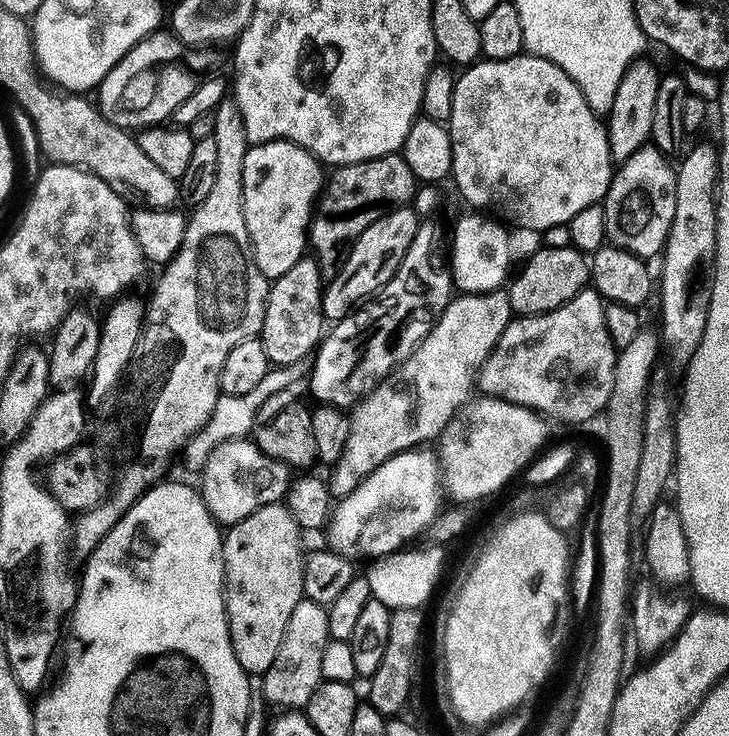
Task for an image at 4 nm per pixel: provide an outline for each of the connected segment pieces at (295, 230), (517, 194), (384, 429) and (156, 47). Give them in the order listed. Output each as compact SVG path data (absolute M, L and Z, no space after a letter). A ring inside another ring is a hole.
M271 140L269 144L249 147L244 175L246 230L250 230L250 242L256 255L258 270L262 270L262 274L270 282L275 282L284 274L288 274L309 251L308 230L312 227L314 209L317 207L325 183L325 165L302 146L292 144L289 140Z
M521 54L508 61L494 61L485 59L477 62L467 69L468 72L456 81L454 90L454 114L450 121L450 131L452 133L452 149L454 150L454 166L452 176L456 184L460 187L460 192L464 195L464 200L468 204L473 204L476 208L481 208L484 212L493 212L493 217L499 218L505 225L513 224L516 228L525 228L528 232L543 234L550 231L554 226L569 225L582 210L590 206L600 204L610 190L614 161L610 150L610 138L605 121L588 105L588 99L584 96L584 91L579 84L575 84L564 71L554 62L550 62L541 56L531 54Z
M499 290L484 295L460 294L453 299L445 312L439 313L432 325L432 333L420 343L414 355L405 360L399 369L400 385L397 388L381 386L359 405L352 420L352 434L341 460L331 469L330 492L333 497L343 498L354 494L358 486L370 474L374 474L386 462L390 462L403 452L423 449L431 440L439 441L448 425L458 413L473 399L472 391L477 391L478 381L488 359L498 346L502 334L506 334L514 319L512 303L507 291Z
M157 30L147 36L100 83L100 113L111 124L125 130L147 130L171 121L178 106L182 106L182 102L186 102L186 98L190 98L198 86L195 74L176 64L183 58L184 52L185 44L171 31ZM120 96L128 104L120 104Z

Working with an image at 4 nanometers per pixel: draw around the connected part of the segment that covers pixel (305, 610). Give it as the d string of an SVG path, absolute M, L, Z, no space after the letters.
M301 600L290 618L290 626L286 626L286 638L282 638L282 650L278 650L278 658L274 658L274 666L264 676L265 698L276 710L304 710L313 698L315 691L325 682L322 662L326 648L333 641L330 634L330 618L328 609L318 606L318 602Z

